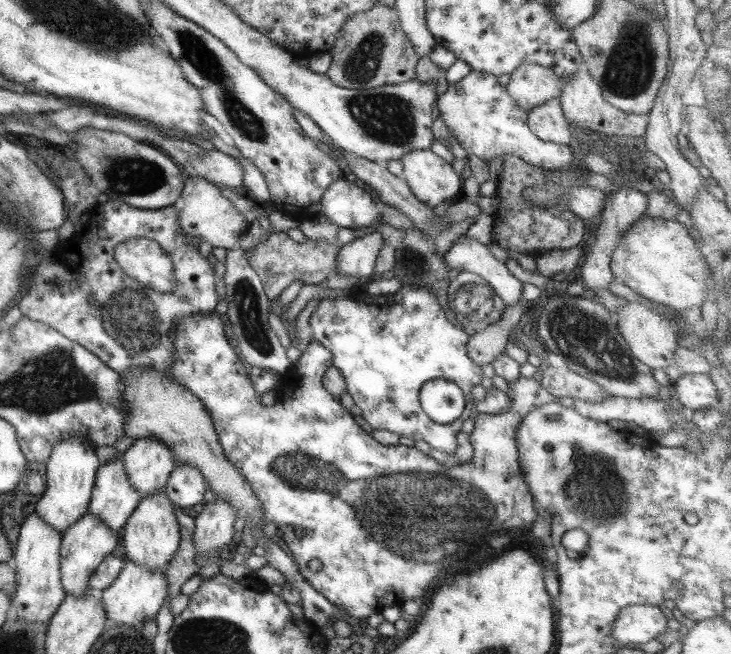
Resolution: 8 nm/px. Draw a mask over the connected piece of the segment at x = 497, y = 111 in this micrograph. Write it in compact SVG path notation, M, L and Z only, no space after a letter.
M469 71L455 84L447 84L446 91L436 96L434 113L444 122L455 140L470 154L488 162L495 157L513 155L531 165L544 169L560 169L575 163L574 152L567 145L539 140L527 126L527 112L521 110L509 96L507 88L497 83L497 77Z

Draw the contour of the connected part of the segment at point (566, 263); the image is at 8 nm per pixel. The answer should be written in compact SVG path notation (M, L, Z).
M581 246L573 248L555 248L555 250L541 250L537 254L531 252L529 255L534 260L536 271L541 273L545 278L551 279L554 274L563 272L569 273L574 269L581 256Z

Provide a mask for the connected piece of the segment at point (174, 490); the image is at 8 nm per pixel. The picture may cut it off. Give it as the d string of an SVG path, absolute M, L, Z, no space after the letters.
M176 464L169 474L163 492L168 502L180 509L192 508L208 498L208 491L201 472L189 464Z

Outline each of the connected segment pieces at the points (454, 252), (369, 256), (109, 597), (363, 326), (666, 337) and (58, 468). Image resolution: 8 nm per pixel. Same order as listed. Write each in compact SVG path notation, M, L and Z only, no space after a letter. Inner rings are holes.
M461 235L458 240L451 242L443 260L445 266L453 273L461 270L483 278L492 288L493 293L503 300L505 306L519 304L519 300L522 300L522 283L509 273L504 262L493 257L487 244L481 244Z
M375 231L340 245L335 258L335 273L351 277L373 276L377 252L383 243L382 235Z
M124 560L115 580L107 588L104 588L101 594L101 608L105 610L105 616L110 624L139 629L141 622L154 618L159 607L166 601L167 580L165 572L164 570L145 570L139 564Z
M403 287L393 294L393 306L373 306L363 298L333 297L321 299L312 311L309 319L313 340L331 351L331 363L339 370L346 392L353 399L353 404L361 411L361 418L372 430L385 430L399 437L422 440L431 449L452 454L456 448L455 436L461 432L461 423L468 420L475 408L471 388L479 385L482 379L481 368L474 364L465 351L465 342L469 335L463 329L454 326L445 318L441 305L435 295L427 288ZM441 378L453 382L464 395L462 414L449 424L432 422L420 408L418 400L421 386L429 380Z
M627 302L616 312L619 316L617 330L627 343L631 354L645 364L649 369L665 369L675 361L680 350L677 345L677 333L670 327L667 318L657 314L656 311L636 302Z
M74 433L52 449L49 459L45 462L46 488L34 511L47 527L62 535L69 526L87 513L95 472L100 462L95 449L80 437L75 437Z

